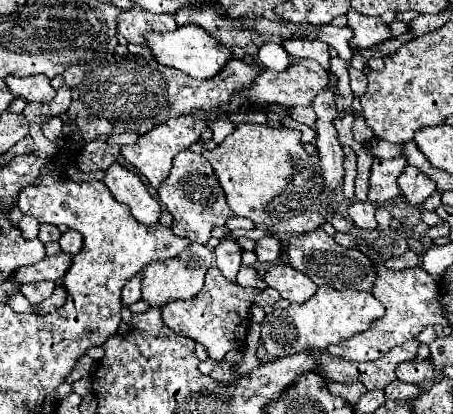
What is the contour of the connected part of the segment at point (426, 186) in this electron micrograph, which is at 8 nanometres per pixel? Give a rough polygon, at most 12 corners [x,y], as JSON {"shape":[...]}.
{"shape":[[406,167],[398,187],[410,205],[422,205],[436,191],[434,181]]}

